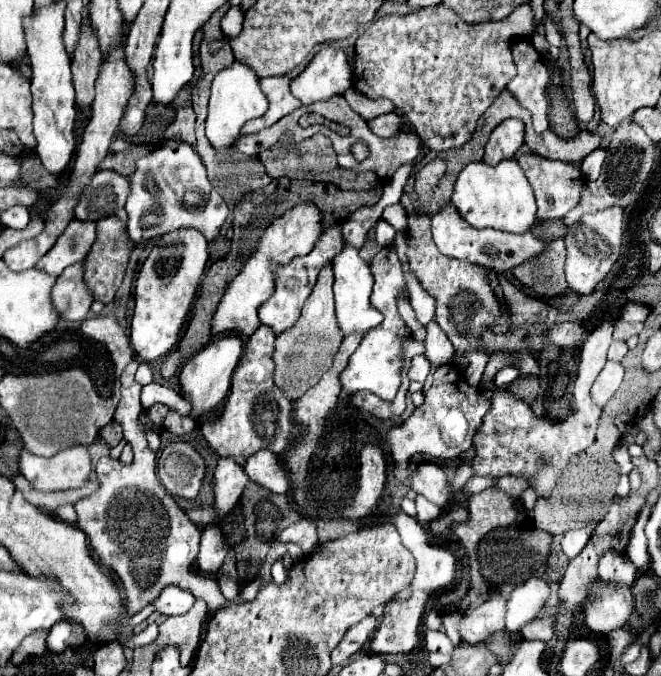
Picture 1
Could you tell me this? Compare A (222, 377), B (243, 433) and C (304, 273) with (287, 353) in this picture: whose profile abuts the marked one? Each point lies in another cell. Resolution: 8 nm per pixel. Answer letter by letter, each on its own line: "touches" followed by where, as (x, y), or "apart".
A: apart
B: touches (273, 373)
C: touches (306, 300)

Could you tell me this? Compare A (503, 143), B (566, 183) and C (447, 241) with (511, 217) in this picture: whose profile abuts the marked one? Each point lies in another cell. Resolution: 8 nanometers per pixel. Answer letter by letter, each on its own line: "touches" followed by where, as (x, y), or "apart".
A: touches (497, 163)
B: touches (531, 187)
C: touches (483, 228)

